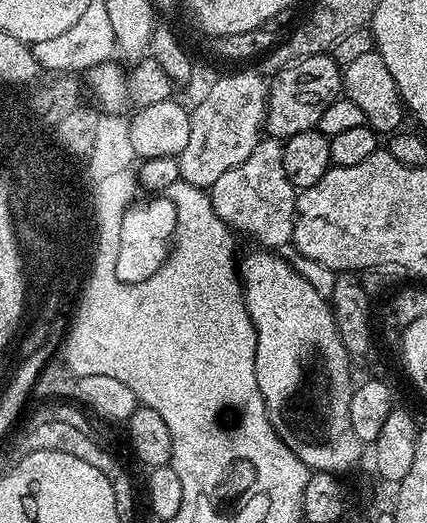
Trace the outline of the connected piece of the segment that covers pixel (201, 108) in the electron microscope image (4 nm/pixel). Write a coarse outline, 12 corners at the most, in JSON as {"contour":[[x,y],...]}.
{"contour":[[222,76],[190,112],[181,179],[208,190],[258,145],[268,84]]}

